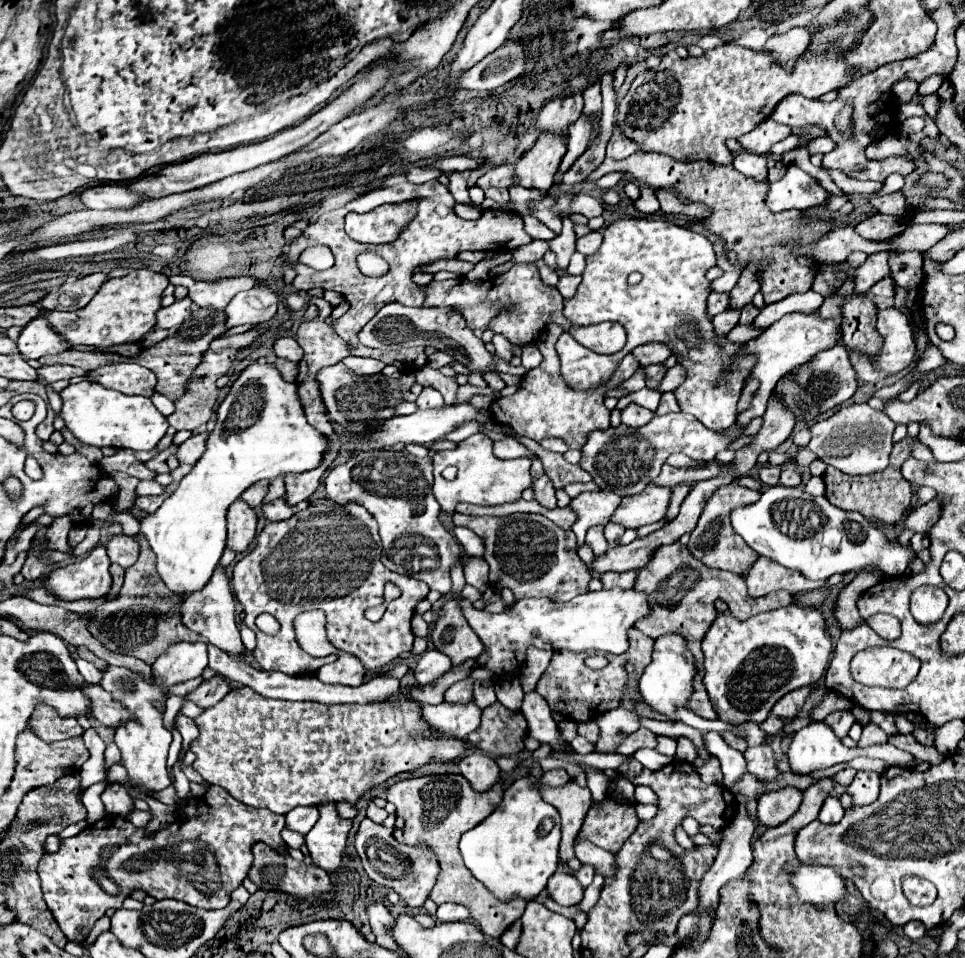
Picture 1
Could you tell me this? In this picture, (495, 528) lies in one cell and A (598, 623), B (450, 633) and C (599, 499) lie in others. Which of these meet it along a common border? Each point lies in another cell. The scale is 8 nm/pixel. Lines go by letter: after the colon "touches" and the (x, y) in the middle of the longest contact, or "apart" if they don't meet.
A: touches (552, 599)
B: apart
C: touches (575, 537)

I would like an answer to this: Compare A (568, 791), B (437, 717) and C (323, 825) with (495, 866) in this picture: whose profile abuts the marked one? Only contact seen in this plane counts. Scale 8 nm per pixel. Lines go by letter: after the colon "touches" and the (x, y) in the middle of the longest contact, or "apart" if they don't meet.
A: touches (555, 809)
B: apart
C: apart

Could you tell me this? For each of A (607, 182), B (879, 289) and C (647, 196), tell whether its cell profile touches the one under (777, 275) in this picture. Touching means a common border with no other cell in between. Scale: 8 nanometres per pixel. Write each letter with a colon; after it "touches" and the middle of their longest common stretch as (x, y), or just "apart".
A: touches (610, 173)
B: apart
C: touches (650, 185)

